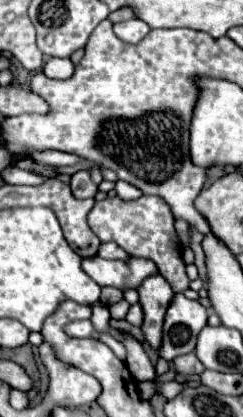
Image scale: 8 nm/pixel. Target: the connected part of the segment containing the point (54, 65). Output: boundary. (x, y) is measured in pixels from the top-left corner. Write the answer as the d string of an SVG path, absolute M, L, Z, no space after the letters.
M49 58L43 66L43 74L49 78L69 78L73 74L73 62L69 58Z

